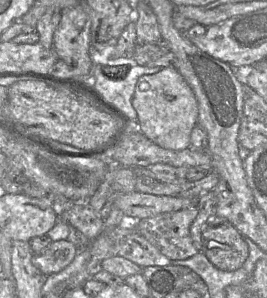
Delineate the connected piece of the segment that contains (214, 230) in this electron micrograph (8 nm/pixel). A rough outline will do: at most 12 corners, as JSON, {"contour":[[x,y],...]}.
{"contour":[[213,216],[201,252],[218,269],[235,271],[248,257],[242,234]]}

